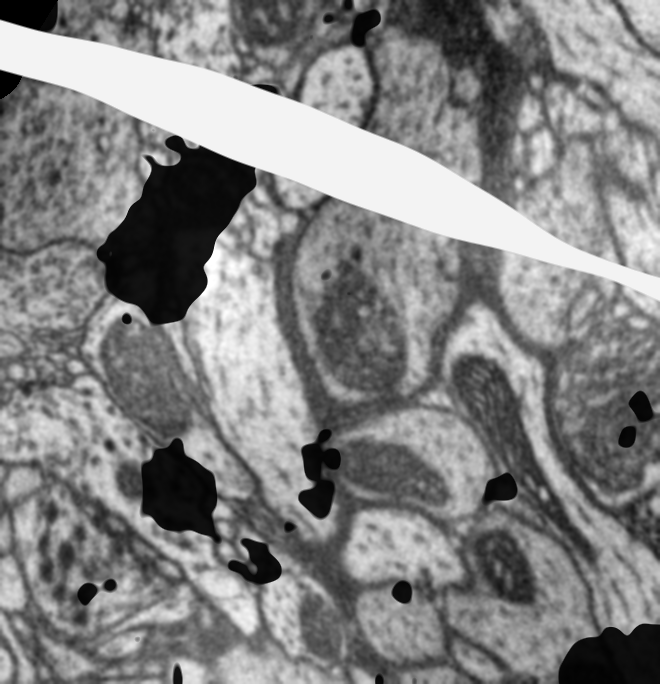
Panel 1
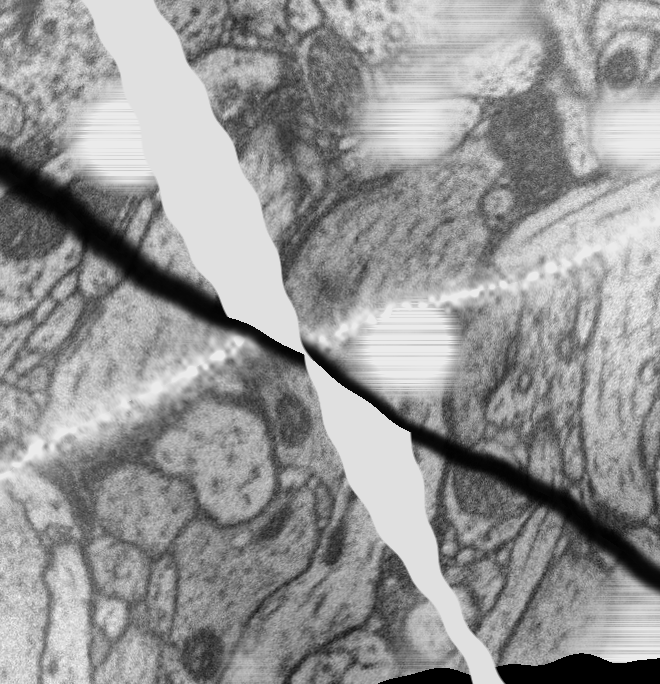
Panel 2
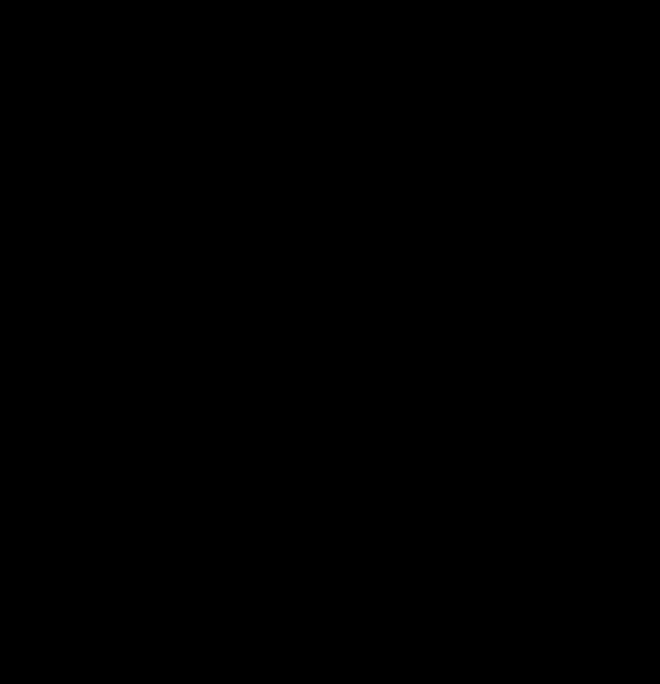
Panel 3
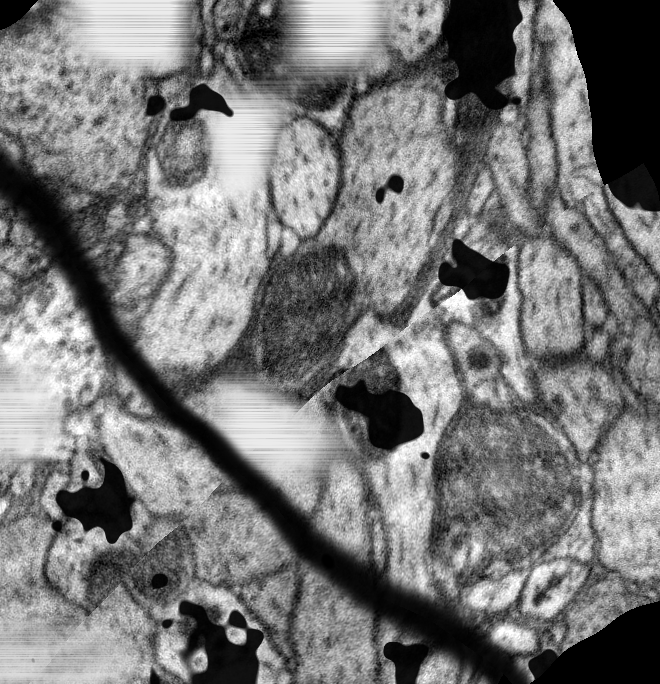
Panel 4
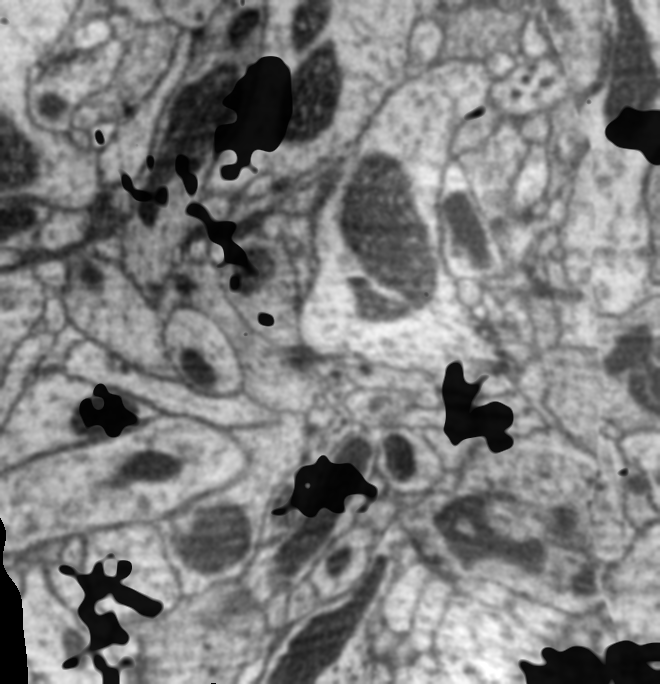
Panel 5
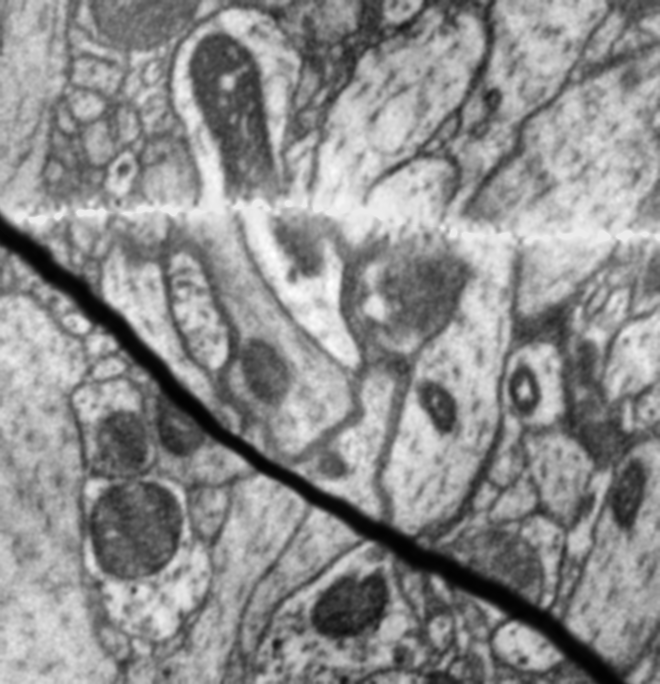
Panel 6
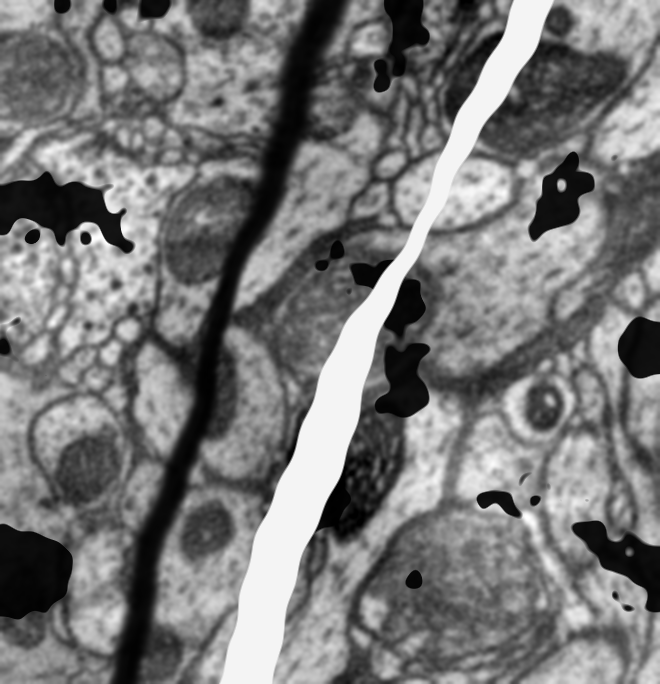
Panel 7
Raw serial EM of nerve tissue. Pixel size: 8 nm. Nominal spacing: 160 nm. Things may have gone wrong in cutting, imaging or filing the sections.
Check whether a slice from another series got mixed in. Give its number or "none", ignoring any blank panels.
5

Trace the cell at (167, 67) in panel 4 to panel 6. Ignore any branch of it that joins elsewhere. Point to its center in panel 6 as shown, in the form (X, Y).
(400, 1)

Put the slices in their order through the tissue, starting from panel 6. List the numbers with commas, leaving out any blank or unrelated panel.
6, 4, 7, 1, 2

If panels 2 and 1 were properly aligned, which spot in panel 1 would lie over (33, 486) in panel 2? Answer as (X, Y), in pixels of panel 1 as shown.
(346, 674)

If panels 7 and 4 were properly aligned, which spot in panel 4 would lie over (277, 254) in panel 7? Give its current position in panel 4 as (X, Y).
(223, 326)

